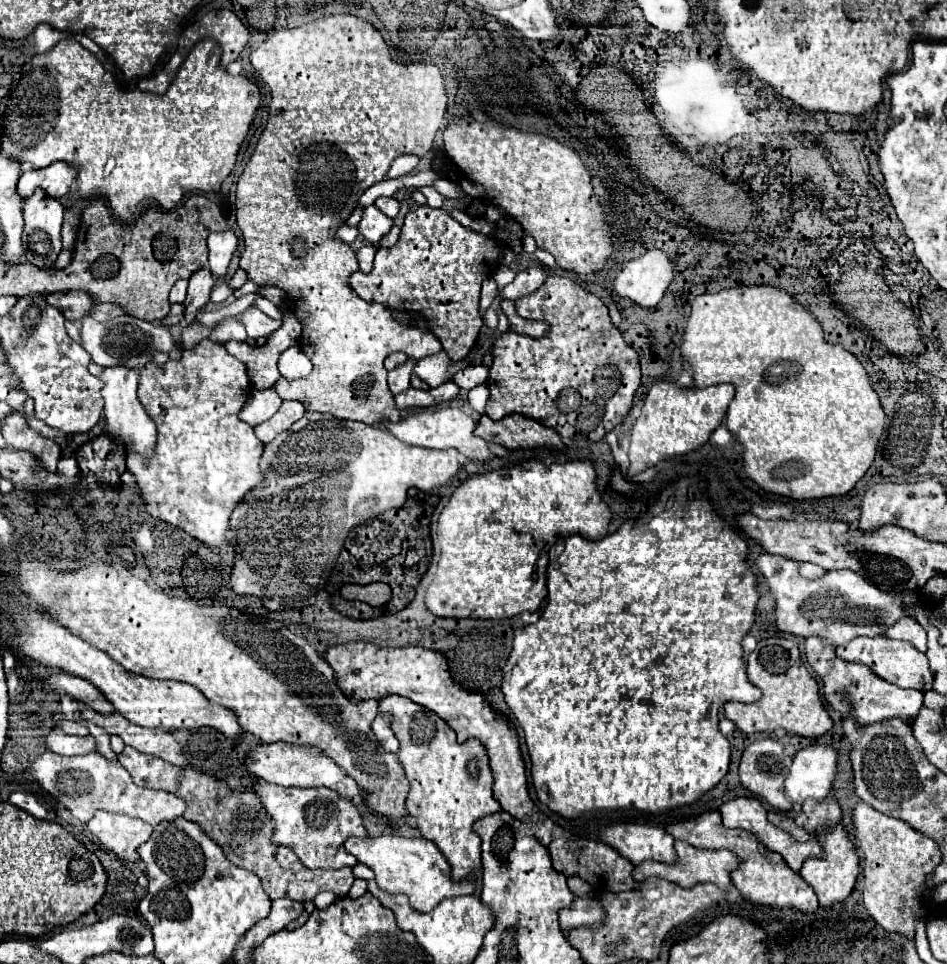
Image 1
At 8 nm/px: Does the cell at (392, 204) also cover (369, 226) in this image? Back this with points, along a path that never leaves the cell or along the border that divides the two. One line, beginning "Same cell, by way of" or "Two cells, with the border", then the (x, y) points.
Two cells, with the border (375, 204), (375, 206), (378, 209), (380, 209), (380, 211), (382, 211), (384, 215), (387, 215), (390, 219), (393, 220)

